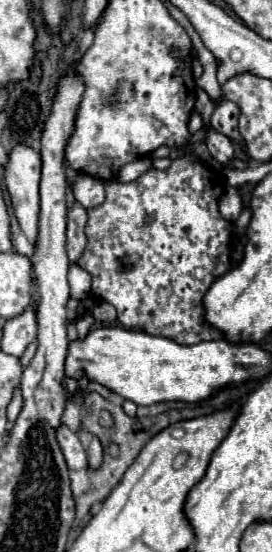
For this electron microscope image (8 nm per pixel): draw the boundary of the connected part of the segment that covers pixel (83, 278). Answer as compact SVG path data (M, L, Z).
M76 263L68 267L68 283L70 283L70 297L72 299L80 299L82 301L82 299L86 299L90 295L92 277L90 277L90 273L86 273Z

